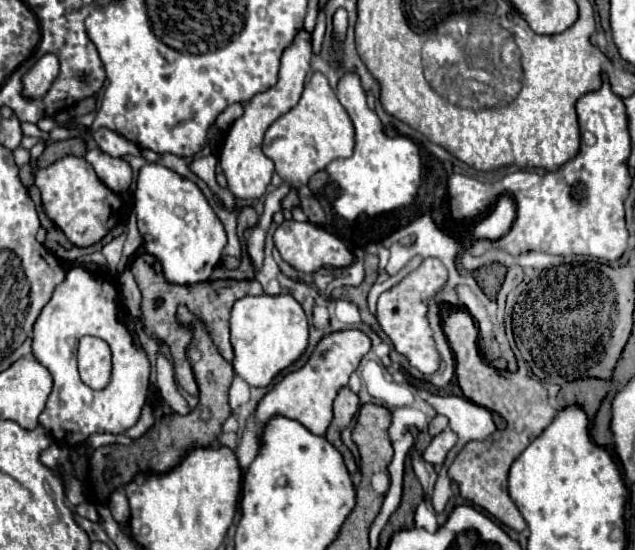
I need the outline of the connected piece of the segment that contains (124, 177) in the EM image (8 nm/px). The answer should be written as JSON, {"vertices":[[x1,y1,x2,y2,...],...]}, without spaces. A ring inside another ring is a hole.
{"vertices":[[93,148,85,154,85,160,95,168,101,182,113,192,129,190,132,182,132,168,123,158,113,158,99,148]]}

